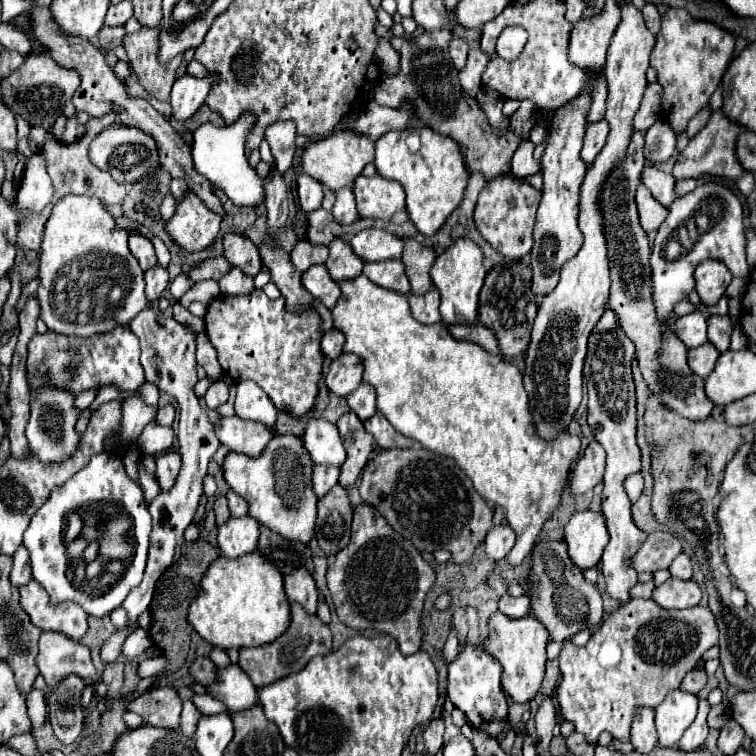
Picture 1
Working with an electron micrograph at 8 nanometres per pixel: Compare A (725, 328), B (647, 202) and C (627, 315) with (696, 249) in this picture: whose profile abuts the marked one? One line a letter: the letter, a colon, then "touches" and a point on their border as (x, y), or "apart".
A: apart
B: touches (663, 220)
C: touches (650, 295)

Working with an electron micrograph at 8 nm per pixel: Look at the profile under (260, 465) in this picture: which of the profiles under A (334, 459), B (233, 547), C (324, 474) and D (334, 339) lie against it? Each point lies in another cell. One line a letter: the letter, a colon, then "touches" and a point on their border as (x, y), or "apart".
A: touches (307, 450)
B: touches (254, 518)
C: touches (312, 483)
D: apart

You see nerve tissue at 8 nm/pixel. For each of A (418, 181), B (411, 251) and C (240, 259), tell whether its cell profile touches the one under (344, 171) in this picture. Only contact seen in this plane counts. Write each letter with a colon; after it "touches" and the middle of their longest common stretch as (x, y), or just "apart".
A: touches (374, 151)
B: apart
C: apart

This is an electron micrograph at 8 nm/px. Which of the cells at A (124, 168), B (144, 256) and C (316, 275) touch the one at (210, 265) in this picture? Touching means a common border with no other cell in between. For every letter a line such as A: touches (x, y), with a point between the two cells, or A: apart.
A: apart
B: apart
C: apart

